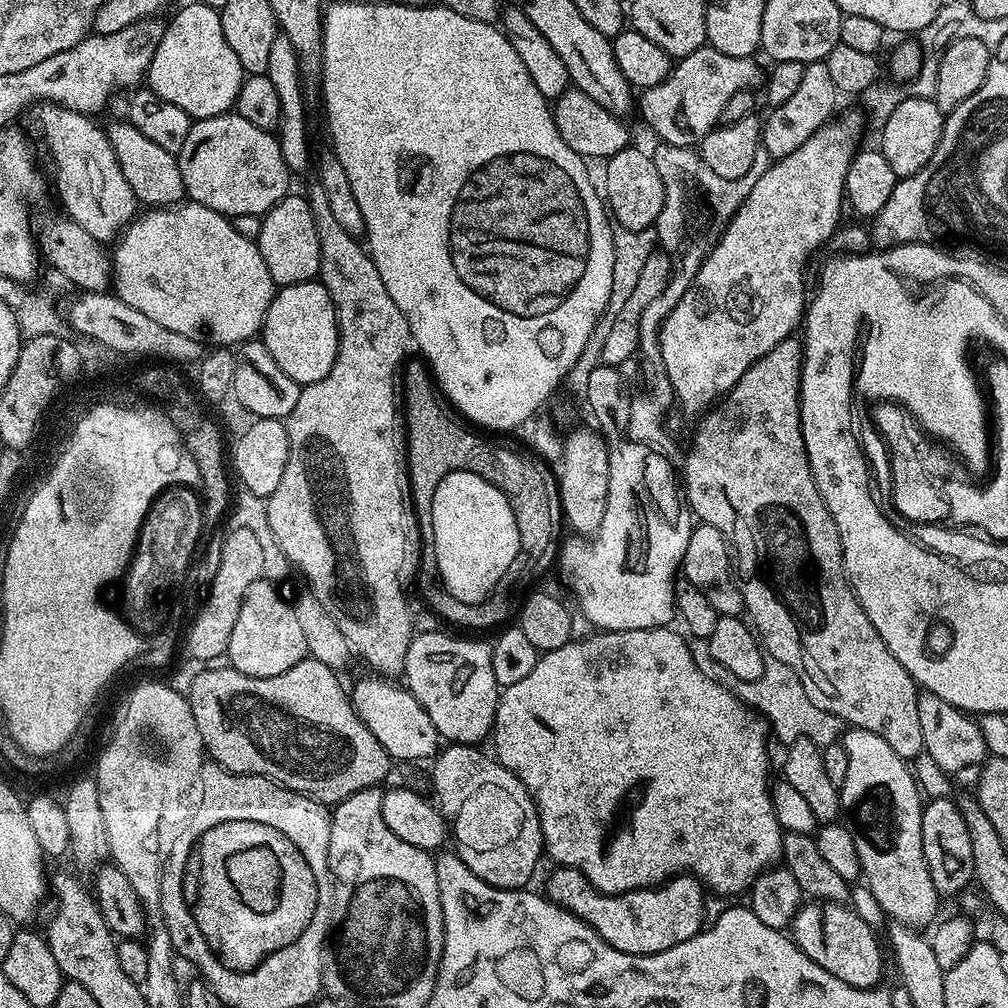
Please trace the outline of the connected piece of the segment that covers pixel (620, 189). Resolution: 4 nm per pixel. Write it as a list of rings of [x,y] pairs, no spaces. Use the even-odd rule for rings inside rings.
[[[629,146],[618,150],[618,154],[607,157],[602,180],[602,196],[607,211],[615,223],[628,230],[640,231],[653,227],[659,216],[665,215],[664,182],[652,161],[651,155],[640,148]]]

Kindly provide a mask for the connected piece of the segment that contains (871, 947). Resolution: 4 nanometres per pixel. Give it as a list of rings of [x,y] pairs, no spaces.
[[[805,903],[791,922],[790,935],[802,954],[810,958],[810,962],[818,962],[818,966],[822,966],[822,970],[829,974],[834,974],[834,978],[842,978],[846,986],[876,988],[879,985],[884,956],[880,953],[879,942],[876,941],[877,929],[862,921],[848,904]]]

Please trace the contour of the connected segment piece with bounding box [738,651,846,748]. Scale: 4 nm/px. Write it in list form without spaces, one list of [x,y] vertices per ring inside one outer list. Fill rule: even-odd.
[[[763,651],[763,671],[760,676],[745,681],[739,687],[738,694],[745,703],[751,704],[765,718],[773,737],[777,737],[782,744],[806,737],[823,748],[835,743],[846,728],[844,720],[814,706],[794,670],[784,662],[779,662],[778,658],[774,658],[769,652]]]

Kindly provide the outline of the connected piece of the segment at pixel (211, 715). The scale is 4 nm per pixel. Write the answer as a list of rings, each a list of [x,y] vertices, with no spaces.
[[[305,658],[298,661],[294,666],[290,666],[290,670],[286,670],[282,674],[274,674],[270,678],[247,676],[231,666],[216,667],[220,666],[205,667],[204,672],[198,674],[198,678],[194,678],[194,682],[186,695],[188,704],[192,707],[194,722],[198,722],[198,734],[204,743],[205,753],[220,767],[225,768],[227,772],[237,772],[239,776],[264,776],[267,780],[273,780],[275,784],[280,784],[283,788],[292,788],[296,792],[302,792],[305,796],[310,796],[325,806],[335,806],[341,800],[350,798],[350,794],[358,794],[358,790],[383,785],[383,780],[389,779],[390,757],[388,751],[381,746],[378,738],[374,738],[374,734],[370,734],[370,730],[364,725],[360,715],[356,713],[356,708],[352,704],[346,688],[344,692],[343,686],[340,685],[340,680],[336,677],[339,675],[330,666],[311,658]]]

